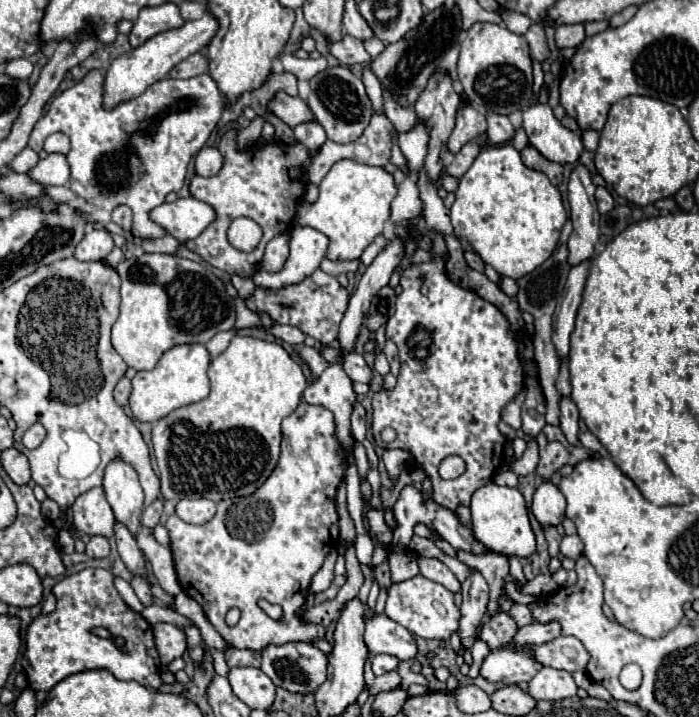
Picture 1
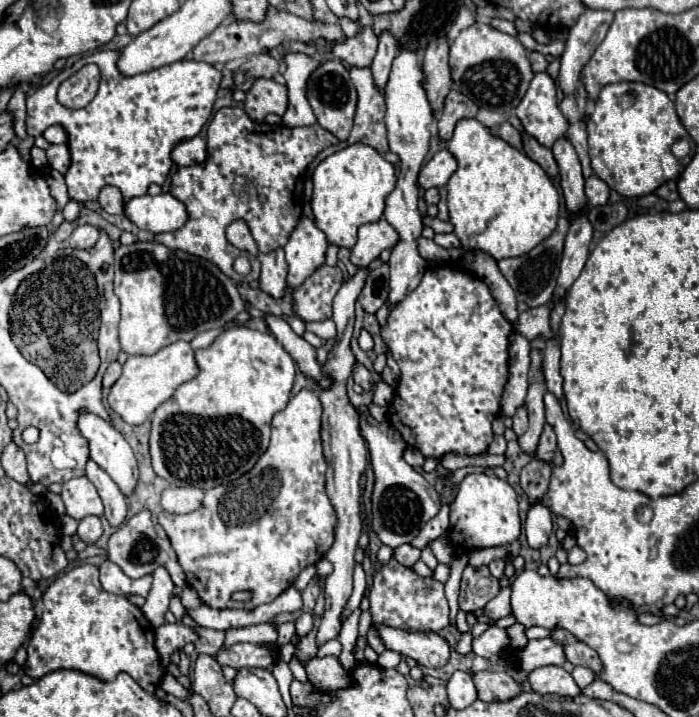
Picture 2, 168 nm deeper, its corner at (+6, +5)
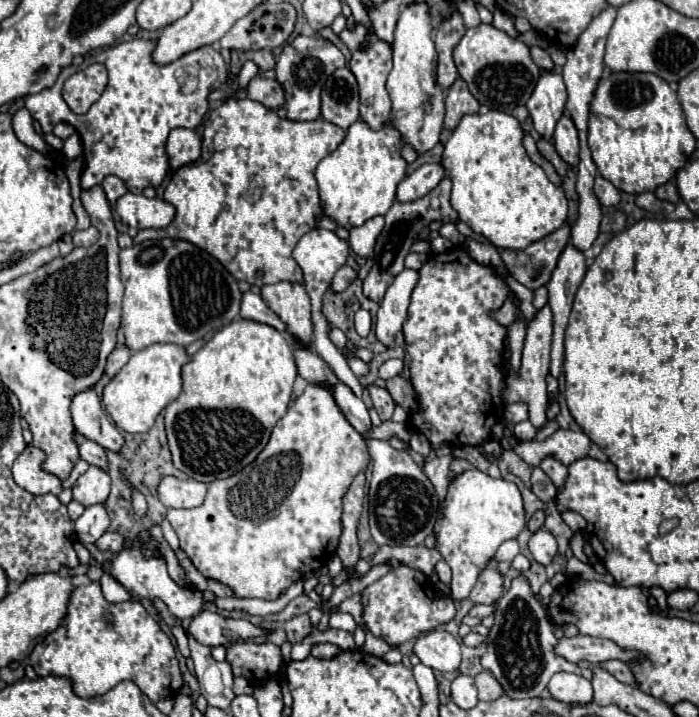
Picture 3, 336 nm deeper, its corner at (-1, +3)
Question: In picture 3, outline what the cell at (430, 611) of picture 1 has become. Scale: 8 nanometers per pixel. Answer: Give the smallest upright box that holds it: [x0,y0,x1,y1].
[362,563,456,647]

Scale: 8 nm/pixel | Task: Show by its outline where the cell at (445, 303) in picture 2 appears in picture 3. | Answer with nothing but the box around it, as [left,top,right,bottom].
[404,247,510,449]

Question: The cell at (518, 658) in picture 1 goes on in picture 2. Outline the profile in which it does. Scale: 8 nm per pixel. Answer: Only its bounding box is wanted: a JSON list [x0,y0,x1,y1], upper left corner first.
[497,637,567,673]

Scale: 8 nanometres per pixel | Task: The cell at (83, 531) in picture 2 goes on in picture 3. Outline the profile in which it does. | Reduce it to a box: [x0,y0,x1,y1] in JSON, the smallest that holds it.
[74,505,110,543]

